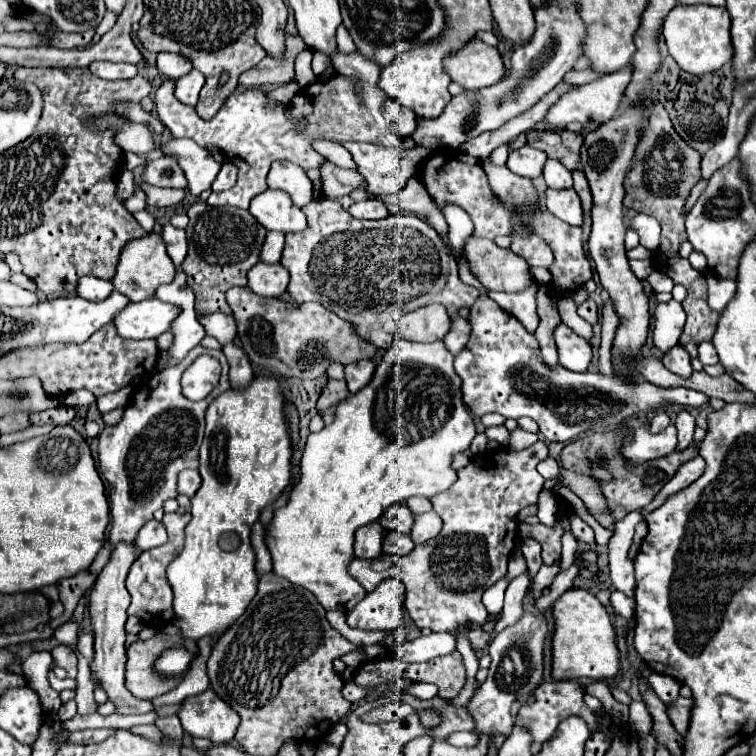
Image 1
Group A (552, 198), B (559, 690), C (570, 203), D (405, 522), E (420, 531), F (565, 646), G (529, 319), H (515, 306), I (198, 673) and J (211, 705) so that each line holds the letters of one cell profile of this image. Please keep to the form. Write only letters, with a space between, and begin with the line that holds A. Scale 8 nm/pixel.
A C
B
D
E
F
G H
I
J

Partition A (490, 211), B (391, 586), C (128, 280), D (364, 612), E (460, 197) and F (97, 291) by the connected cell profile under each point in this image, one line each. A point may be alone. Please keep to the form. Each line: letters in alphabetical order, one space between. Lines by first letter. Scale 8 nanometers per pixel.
A E
B D
C
F

